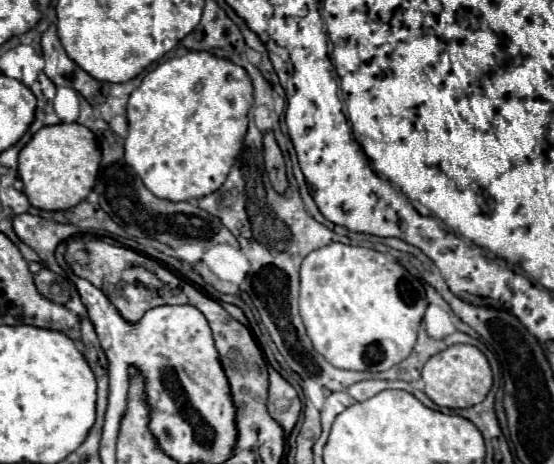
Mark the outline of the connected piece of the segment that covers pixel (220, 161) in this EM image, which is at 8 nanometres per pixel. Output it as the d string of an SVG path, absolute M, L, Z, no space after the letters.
M189 50L183 56L169 58L151 70L143 78L141 86L135 88L129 96L129 134L125 138L125 162L159 198L171 202L203 198L225 182L243 146L243 138L247 134L247 114L251 106L253 84L245 68L203 50Z

